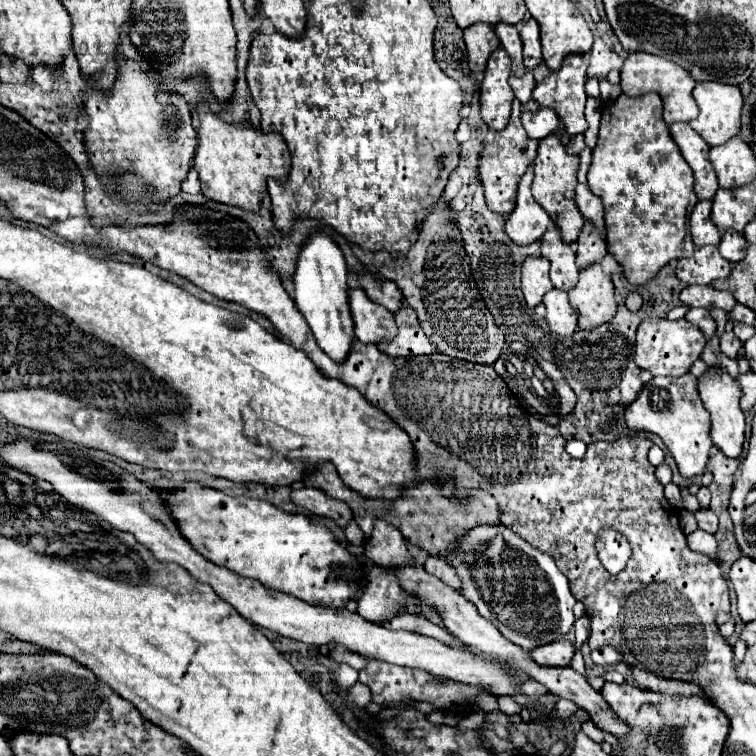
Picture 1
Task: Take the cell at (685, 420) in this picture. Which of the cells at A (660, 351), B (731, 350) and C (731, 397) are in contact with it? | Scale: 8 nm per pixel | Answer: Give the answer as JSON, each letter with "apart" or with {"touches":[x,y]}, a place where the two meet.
{"A":{"touches":[671,376]},"B":"apart","C":{"touches":[705,409]}}

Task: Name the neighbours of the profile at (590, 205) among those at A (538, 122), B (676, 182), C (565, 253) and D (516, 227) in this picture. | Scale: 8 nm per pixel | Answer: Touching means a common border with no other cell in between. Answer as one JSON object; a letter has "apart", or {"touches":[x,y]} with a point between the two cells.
{"A":"apart","B":{"touches":[601,203]},"C":"apart","D":"apart"}

